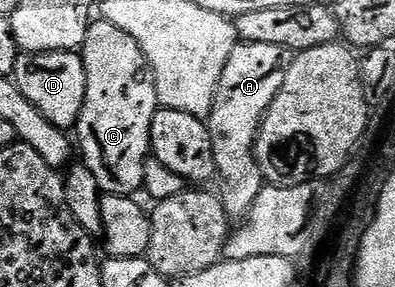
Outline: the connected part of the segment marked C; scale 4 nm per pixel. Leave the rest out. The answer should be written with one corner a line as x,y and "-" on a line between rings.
101,18
91,23
86,40
82,43
80,55
88,78
88,90
84,94
84,110
80,110
80,118
76,125
76,133
78,132
76,144
80,149
81,163
86,164
88,170
92,170
92,174
96,174
96,182
103,194
133,197
138,194
134,192
143,191
144,170
146,161
151,155
152,118
160,107
154,85
154,71
144,58
144,50
140,50
136,38
132,38
132,34
124,34
120,26
112,26
112,22

